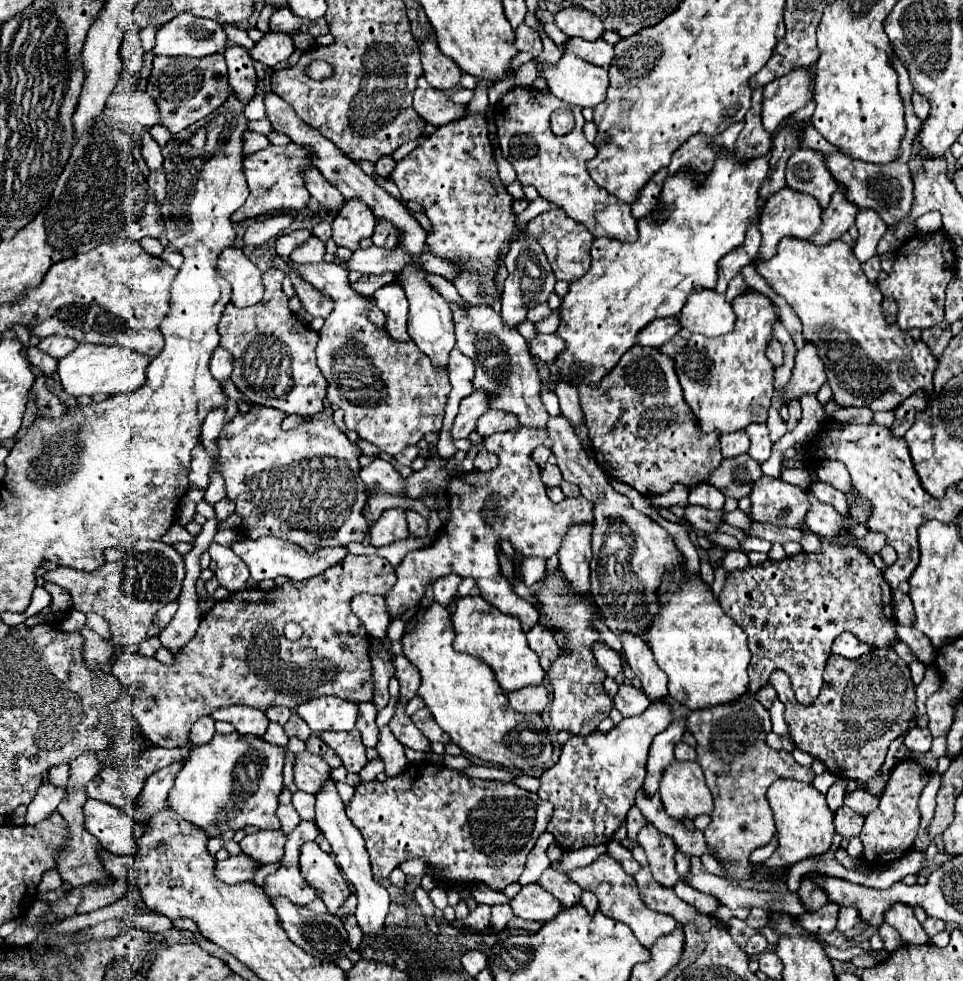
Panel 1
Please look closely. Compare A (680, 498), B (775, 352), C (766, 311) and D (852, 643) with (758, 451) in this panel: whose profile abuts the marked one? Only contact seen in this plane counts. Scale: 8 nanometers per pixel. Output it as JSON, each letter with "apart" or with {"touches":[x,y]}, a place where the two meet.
{"A":"apart","B":"apart","C":{"touches":[755,422]},"D":"apart"}

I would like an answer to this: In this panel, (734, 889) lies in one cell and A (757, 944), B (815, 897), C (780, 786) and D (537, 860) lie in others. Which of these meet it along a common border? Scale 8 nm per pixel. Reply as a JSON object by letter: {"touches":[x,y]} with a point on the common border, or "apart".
{"A":"apart","B":{"touches":[801,902]},"C":{"touches":[757,879]},"D":"apart"}

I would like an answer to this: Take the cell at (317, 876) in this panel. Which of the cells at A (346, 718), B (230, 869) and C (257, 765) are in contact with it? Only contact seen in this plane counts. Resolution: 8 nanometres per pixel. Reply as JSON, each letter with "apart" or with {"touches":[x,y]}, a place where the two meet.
{"A":"apart","B":"apart","C":"apart"}

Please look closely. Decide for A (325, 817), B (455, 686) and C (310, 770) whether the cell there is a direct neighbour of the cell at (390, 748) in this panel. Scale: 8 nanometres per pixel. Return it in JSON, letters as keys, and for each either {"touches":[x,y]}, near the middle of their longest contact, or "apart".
{"A":"apart","B":"apart","C":"apart"}

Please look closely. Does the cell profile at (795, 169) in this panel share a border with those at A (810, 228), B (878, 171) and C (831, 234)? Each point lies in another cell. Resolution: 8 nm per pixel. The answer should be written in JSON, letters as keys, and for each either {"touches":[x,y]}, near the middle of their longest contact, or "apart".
{"A":{"touches":[807,194]},"B":{"touches":[829,170]},"C":{"touches":[830,198]}}

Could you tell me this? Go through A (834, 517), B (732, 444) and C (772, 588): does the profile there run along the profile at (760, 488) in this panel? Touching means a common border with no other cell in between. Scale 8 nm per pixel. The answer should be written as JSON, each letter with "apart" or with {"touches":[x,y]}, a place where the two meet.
{"A":{"touches":[808,506]},"B":"apart","C":"apart"}

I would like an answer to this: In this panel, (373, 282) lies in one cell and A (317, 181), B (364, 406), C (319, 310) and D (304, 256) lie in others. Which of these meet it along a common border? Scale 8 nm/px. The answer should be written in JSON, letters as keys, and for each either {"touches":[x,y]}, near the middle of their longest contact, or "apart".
{"A":"apart","B":{"touches":[358,293]},"C":"apart","D":"apart"}

